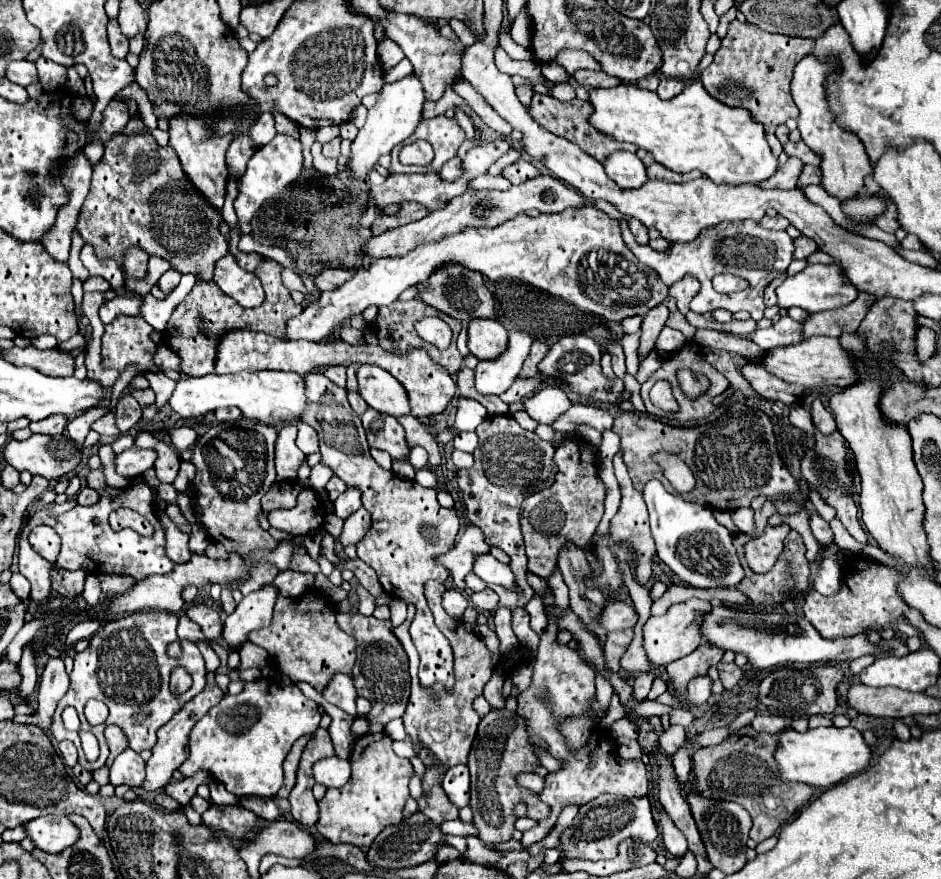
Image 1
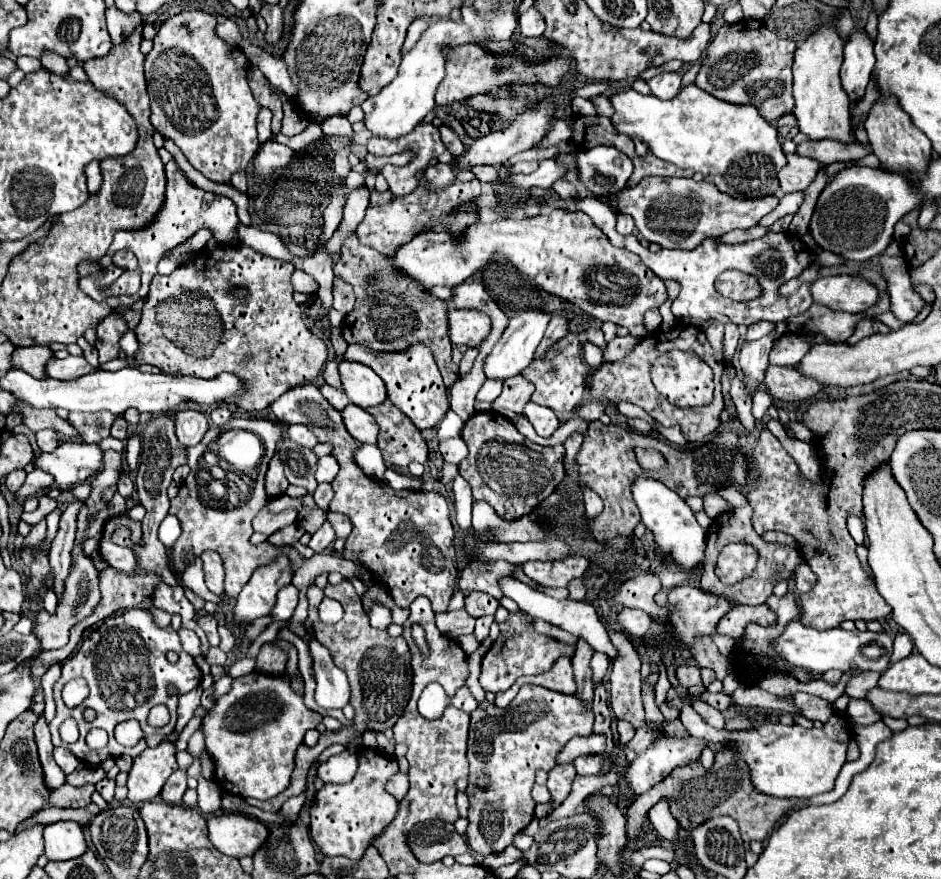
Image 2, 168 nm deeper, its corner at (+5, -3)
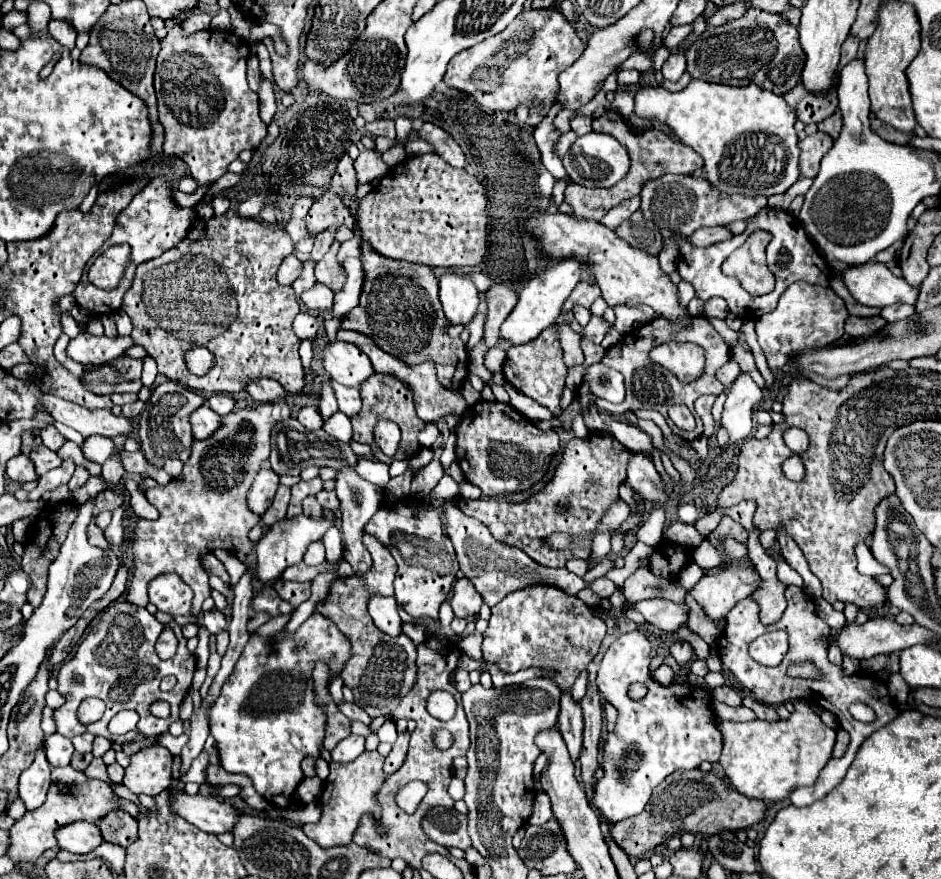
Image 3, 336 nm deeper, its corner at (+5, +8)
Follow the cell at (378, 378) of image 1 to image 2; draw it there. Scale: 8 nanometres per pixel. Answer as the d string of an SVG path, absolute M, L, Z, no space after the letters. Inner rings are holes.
M343 360L339 364L339 376L347 398L361 408L381 404L387 398L383 380L365 364Z

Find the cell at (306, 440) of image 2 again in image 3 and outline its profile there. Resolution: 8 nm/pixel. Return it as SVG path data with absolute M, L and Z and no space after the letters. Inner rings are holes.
M305 407L305 409L301 409L299 415L297 415L297 421L299 421L305 429L309 429L309 431L317 431L317 429L321 429L321 425L323 425L323 419L321 419L321 415L319 415L319 411L317 411L315 407Z

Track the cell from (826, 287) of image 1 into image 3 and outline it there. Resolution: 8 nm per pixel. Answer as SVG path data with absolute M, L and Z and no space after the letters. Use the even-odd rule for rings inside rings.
M879 261L849 267L841 273L841 279L861 305L887 307L893 303L915 303L919 295L919 289L911 287L903 277L895 277L887 265Z

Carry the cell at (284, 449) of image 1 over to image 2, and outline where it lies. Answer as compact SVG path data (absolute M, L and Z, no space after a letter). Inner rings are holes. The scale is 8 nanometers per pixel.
M275 456L271 462L269 462L269 470L267 470L267 476L265 476L265 492L269 498L277 498L281 494L285 494L289 482L285 480L285 474L283 474L283 464L279 462L279 458Z

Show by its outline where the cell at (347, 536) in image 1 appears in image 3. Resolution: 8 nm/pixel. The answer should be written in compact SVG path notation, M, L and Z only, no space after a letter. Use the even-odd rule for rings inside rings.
M323 489L315 497L317 497L317 501L321 503L323 509L329 509L329 511L337 511L339 509L339 501L337 501L337 495L333 491L325 491Z

